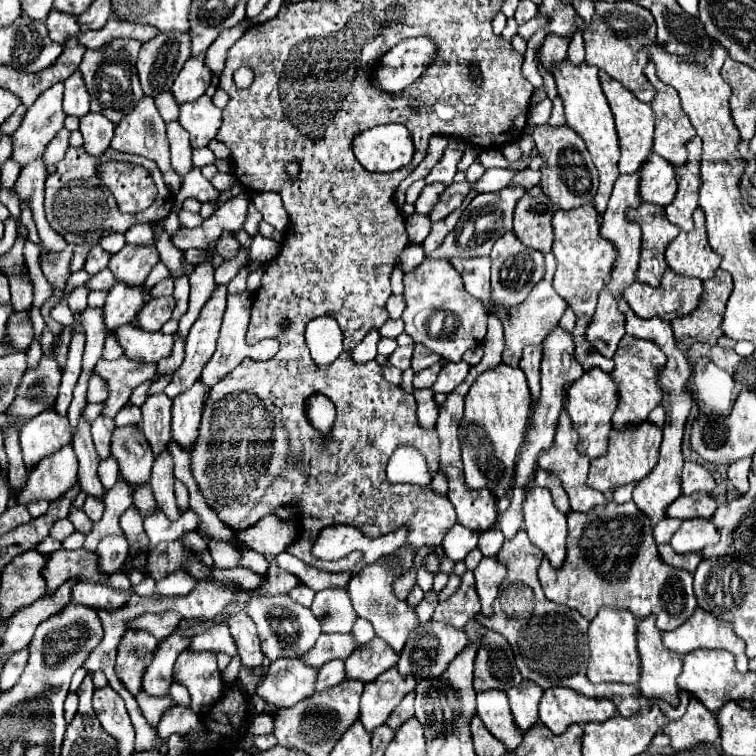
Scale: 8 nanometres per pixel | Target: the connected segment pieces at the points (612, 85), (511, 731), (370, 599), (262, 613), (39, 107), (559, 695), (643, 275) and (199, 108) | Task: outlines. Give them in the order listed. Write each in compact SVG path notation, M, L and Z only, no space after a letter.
M599 72L599 80L603 86L603 92L607 96L607 102L611 106L611 112L615 116L615 130L621 146L621 158L619 158L619 172L621 174L635 174L637 168L645 164L645 160L651 156L653 148L653 132L655 132L655 120L653 110L649 104L635 98L633 92L629 92L625 86L621 86L617 80L613 80L607 72Z
M505 692L477 694L477 716L485 724L485 728L509 748L509 752L521 744L523 734L513 724L513 716Z
M385 556L381 562L375 562L371 566L363 566L347 584L349 592L355 592L355 608L357 614L365 620L369 620L375 628L375 634L383 638L395 652L401 652L409 634L419 628L419 620L415 614L415 608L407 602L401 602L393 592L393 582L399 578L399 572L393 572L393 556Z
M289 596L257 598L247 606L247 614L257 624L263 654L271 662L277 658L285 658L285 656L287 658L301 658L305 652L309 652L315 646L315 642L321 634L321 626L317 624L317 620L313 620L313 614L309 612L309 608L293 602Z
M63 82L53 84L45 90L35 104L25 112L19 128L13 132L13 162L27 166L33 160L39 160L47 144L63 128L65 112L61 108L63 100Z
M549 688L543 692L539 704L541 722L555 734L565 732L569 724L603 722L617 714L617 708L611 700L587 698L571 688Z
M639 204L637 208L627 208L627 218L641 226L641 258L635 272L639 282L659 286L661 276L667 270L665 248L679 234L679 228L671 224L665 210L655 204Z
M201 96L195 102L181 106L179 122L189 132L191 146L201 148L215 138L221 126L221 110L211 102L209 96Z

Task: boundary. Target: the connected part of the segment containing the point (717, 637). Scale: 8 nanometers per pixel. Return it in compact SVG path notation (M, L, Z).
M697 608L685 624L671 632L663 632L661 636L663 644L681 656L697 648L729 650L735 656L737 670L747 670L749 658L745 656L745 642L733 632L733 628L729 628L729 622L713 616L703 608Z

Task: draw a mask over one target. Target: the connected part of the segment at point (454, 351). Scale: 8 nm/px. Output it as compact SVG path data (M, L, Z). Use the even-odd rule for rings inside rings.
M425 258L415 270L405 274L403 278L405 290L405 310L401 320L405 322L405 332L415 340L425 344L429 350L441 354L449 362L461 360L463 352L475 348L483 342L487 332L487 312L479 300L473 300L461 284L461 276L451 266L449 260L429 260ZM433 314L443 314L443 326L437 336L429 332L429 320Z

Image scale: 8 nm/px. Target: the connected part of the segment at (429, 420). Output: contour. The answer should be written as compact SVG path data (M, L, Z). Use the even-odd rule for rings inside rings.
M415 390L415 400L417 400L417 422L421 428L435 428L439 406L433 400L433 390Z

